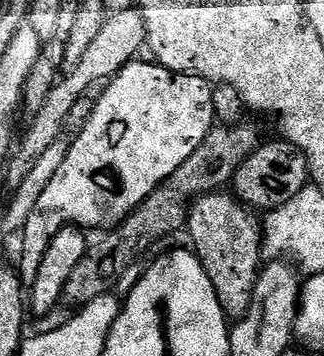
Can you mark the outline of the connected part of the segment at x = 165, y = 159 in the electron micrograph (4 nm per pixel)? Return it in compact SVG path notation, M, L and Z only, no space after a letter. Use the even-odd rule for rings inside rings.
M133 60L116 72L116 77L111 79L103 87L104 95L95 99L96 108L93 112L90 122L86 124L86 128L74 138L66 152L66 160L62 160L62 168L58 168L58 172L54 172L54 180L50 180L50 184L46 184L46 192L42 192L42 197L38 199L38 204L34 208L34 212L30 212L30 220L26 220L22 231L22 239L24 238L24 251L20 254L20 262L18 261L18 269L20 278L25 284L30 284L38 276L38 264L42 264L42 256L46 252L46 248L50 244L50 240L64 226L78 226L85 231L100 230L99 232L108 232L124 222L135 210L143 204L143 202L152 195L170 177L174 172L178 172L178 168L182 164L186 164L186 160L190 160L190 156L194 156L194 152L202 144L202 140L206 140L206 136L212 127L217 125L216 112L214 108L214 96L212 95L213 83L200 77L199 74L176 74L172 70L167 70L155 61L140 62L141 60Z

